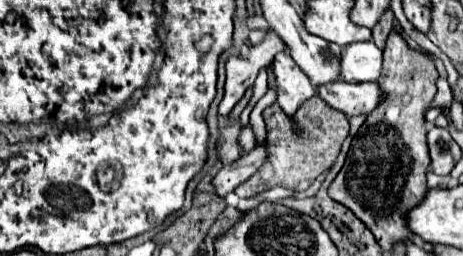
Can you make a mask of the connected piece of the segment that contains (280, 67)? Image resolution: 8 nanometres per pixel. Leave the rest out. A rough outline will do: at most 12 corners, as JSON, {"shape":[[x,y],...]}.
{"shape":[[287,51],[275,55],[277,103],[289,117],[315,95]]}

